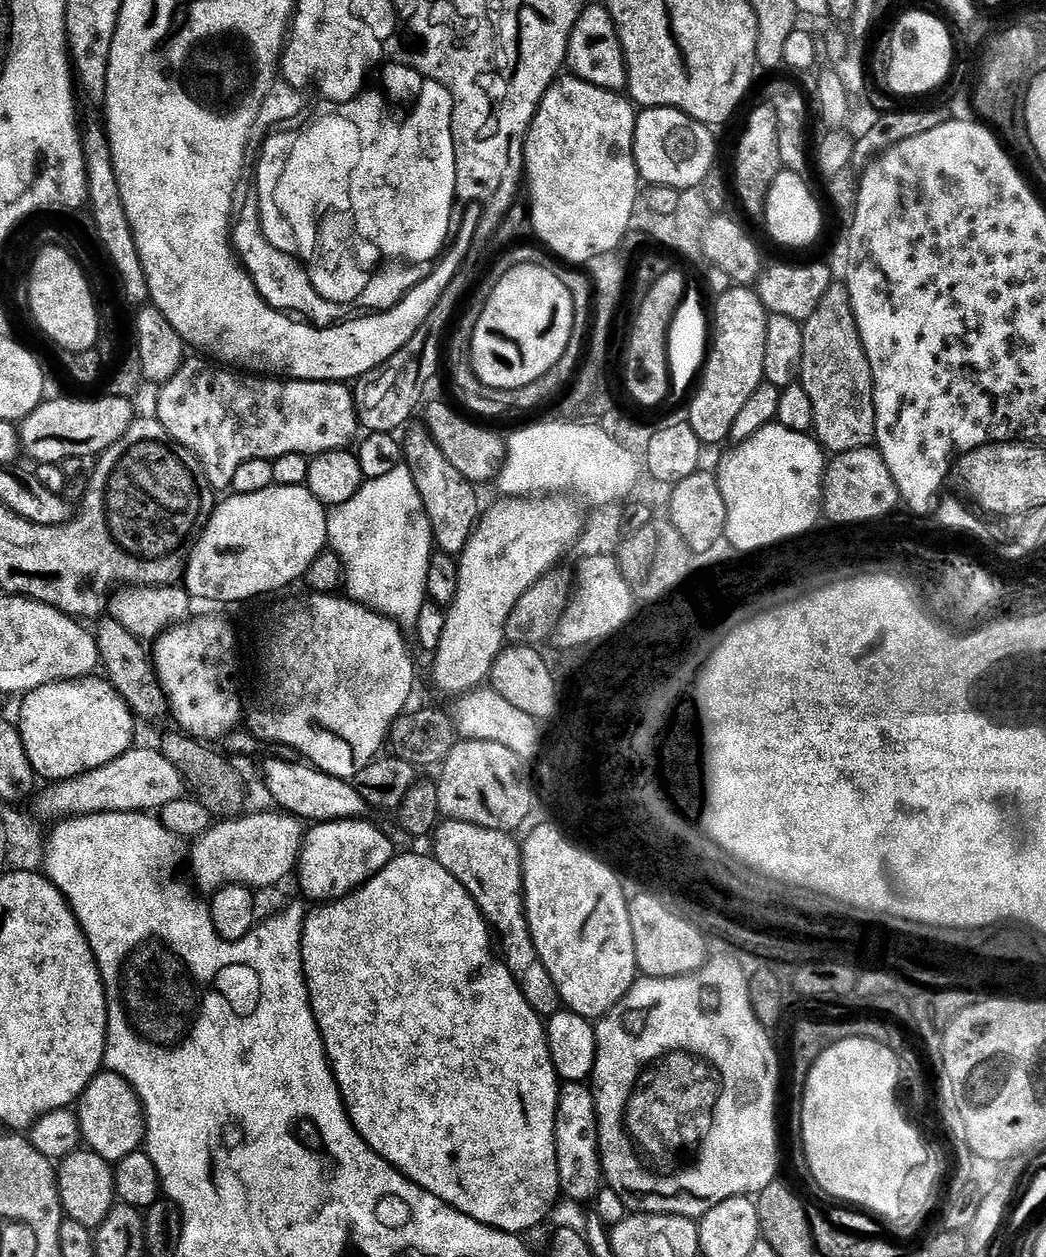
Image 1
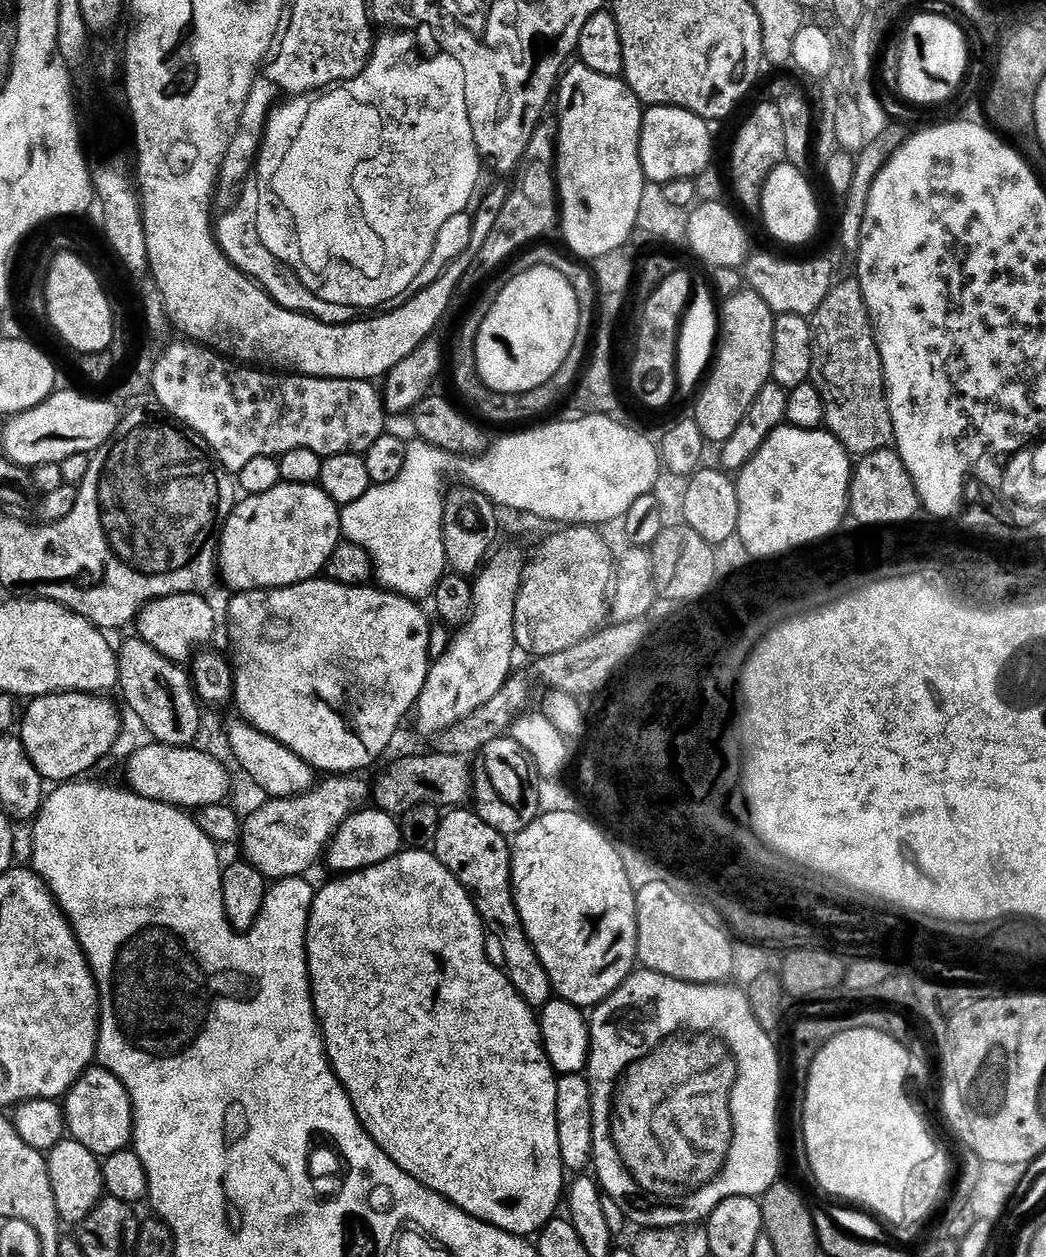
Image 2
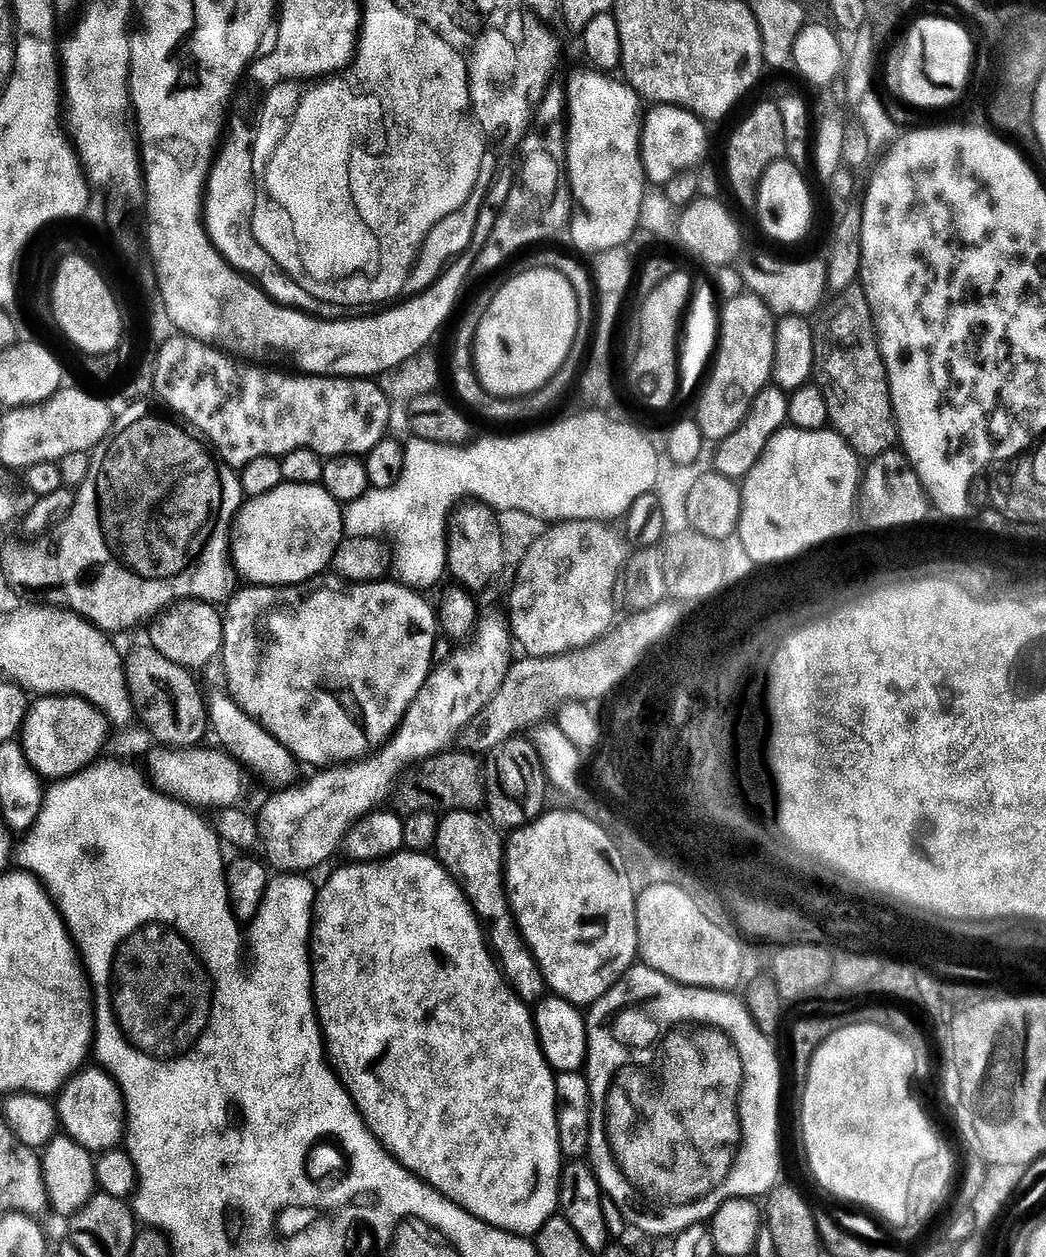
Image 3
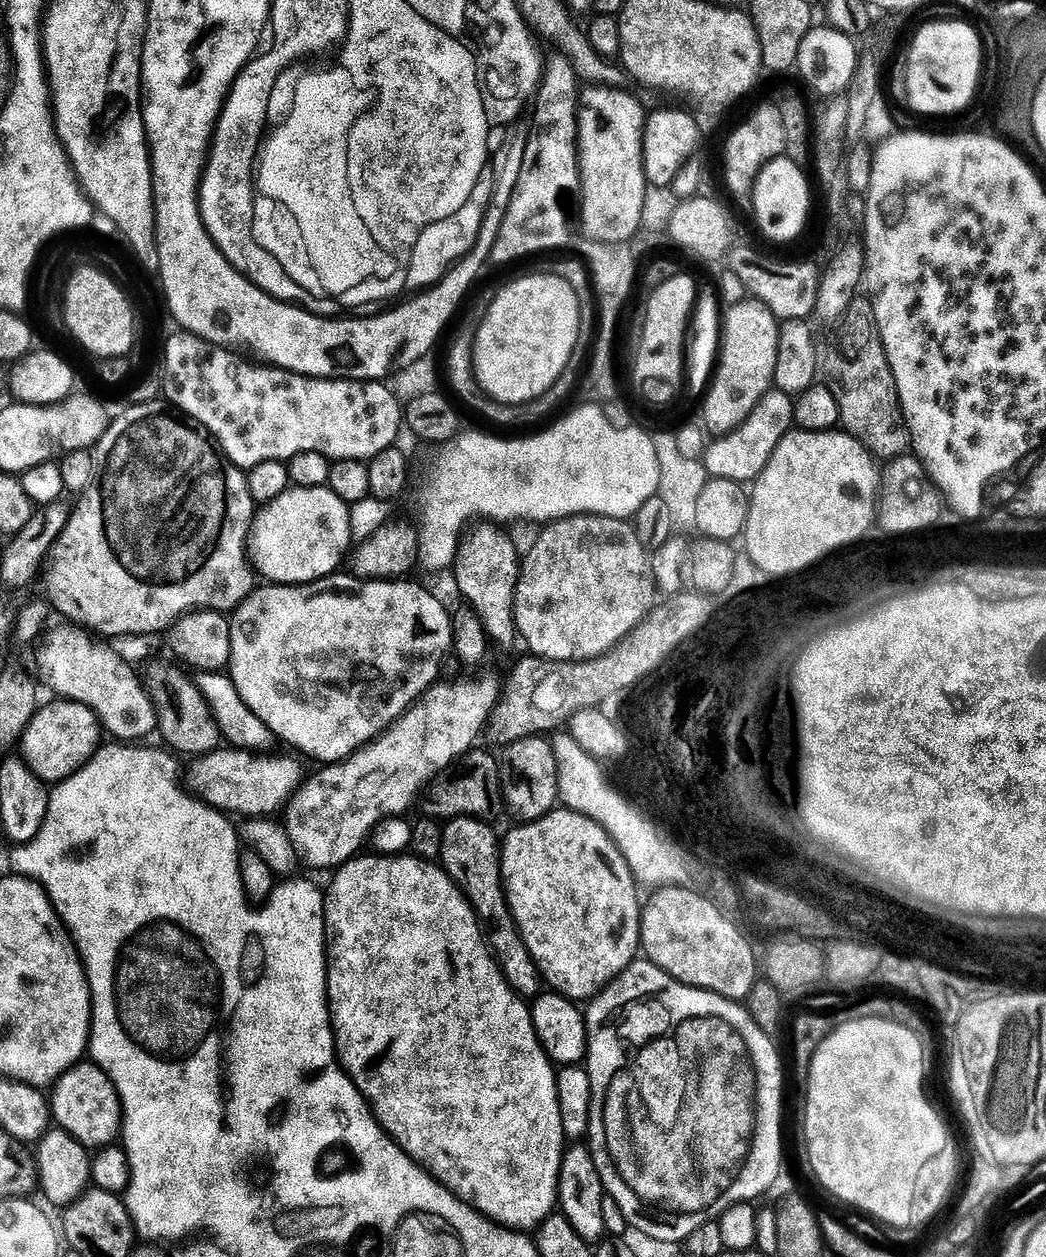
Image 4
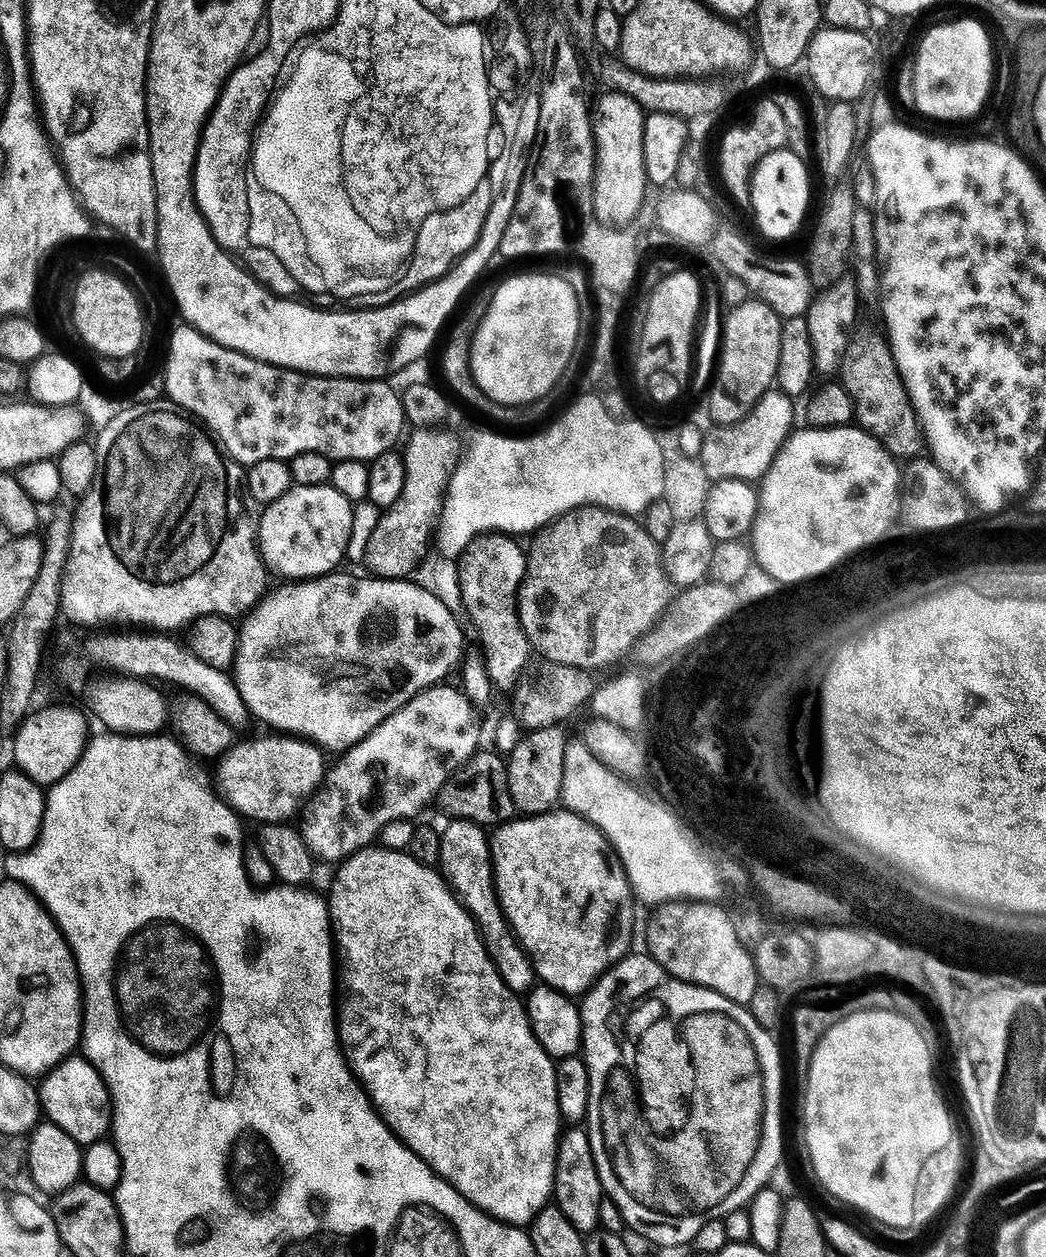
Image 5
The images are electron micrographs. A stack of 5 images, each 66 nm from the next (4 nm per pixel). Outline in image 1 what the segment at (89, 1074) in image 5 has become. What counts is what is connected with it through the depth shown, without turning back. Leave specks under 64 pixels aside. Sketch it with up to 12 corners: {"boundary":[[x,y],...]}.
{"boundary":[[101,1070],[78,1101],[80,1134],[115,1166],[141,1151],[144,1108]]}

